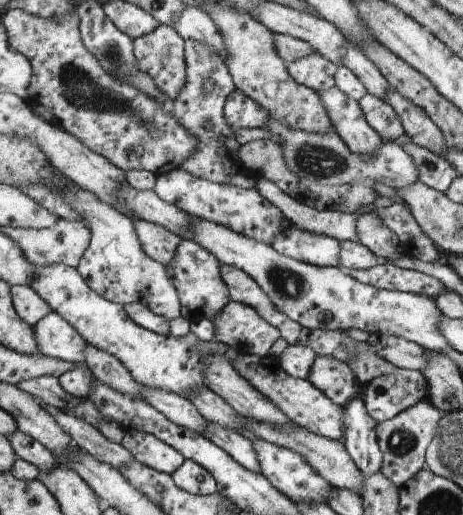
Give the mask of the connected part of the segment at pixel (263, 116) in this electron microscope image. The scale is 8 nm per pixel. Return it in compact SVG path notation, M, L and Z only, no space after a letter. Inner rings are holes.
M237 91L228 97L225 106L225 115L228 125L234 129L244 127L261 127L265 129L270 123L269 112L254 99L247 97L243 92Z

